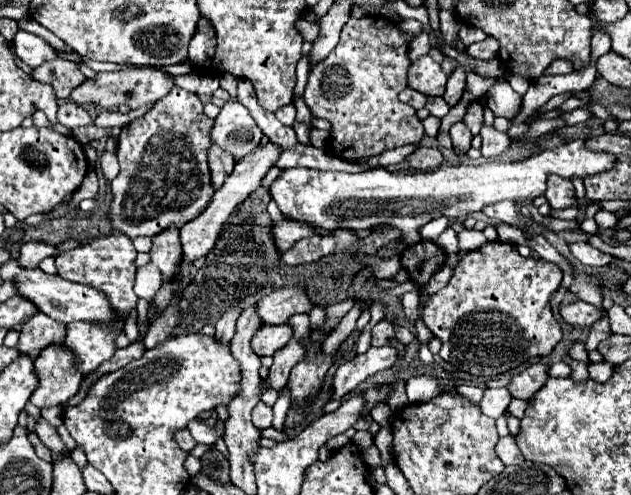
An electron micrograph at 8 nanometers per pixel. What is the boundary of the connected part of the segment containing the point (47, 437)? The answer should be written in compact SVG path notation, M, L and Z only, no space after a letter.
M39 419L37 423L35 423L35 435L51 449L51 453L53 453L53 459L57 461L57 457L59 455L63 455L63 451L65 451L65 445L63 445L63 441L61 441L61 437L59 437L59 433L57 433L57 429L55 427L51 427L45 419Z

